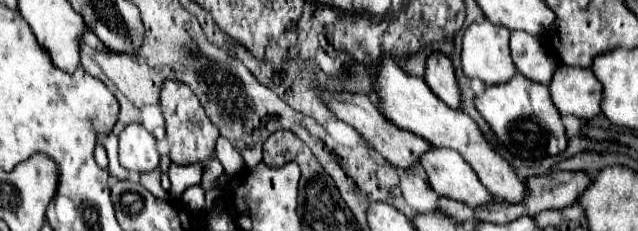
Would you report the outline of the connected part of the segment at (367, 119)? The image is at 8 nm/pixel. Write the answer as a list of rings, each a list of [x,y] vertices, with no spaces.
[[[324,93],[324,101],[336,113],[340,121],[352,125],[368,141],[368,145],[374,151],[378,151],[382,157],[386,157],[394,167],[412,167],[414,163],[418,163],[420,155],[424,155],[428,147],[432,147],[430,143],[424,143],[424,139],[420,139],[418,135],[392,127],[392,123],[388,123],[384,115],[380,115],[380,109],[376,107],[376,103],[372,103],[370,97],[364,93],[336,93],[336,95]]]

